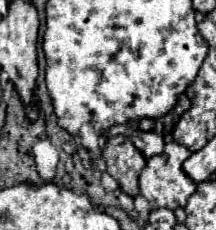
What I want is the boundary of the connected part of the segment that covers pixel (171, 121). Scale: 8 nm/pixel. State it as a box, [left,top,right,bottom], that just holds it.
[138,94,190,134]

